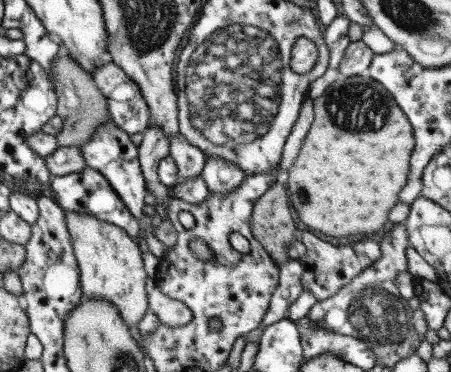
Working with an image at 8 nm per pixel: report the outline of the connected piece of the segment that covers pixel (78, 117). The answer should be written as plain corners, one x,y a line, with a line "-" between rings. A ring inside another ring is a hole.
59,53
50,62
49,79
52,81
56,96
56,116
62,121
62,130
56,134
58,147
80,146
88,142
90,136
96,132
98,126
102,126
109,118
106,99
96,88
88,72
84,72
69,55

